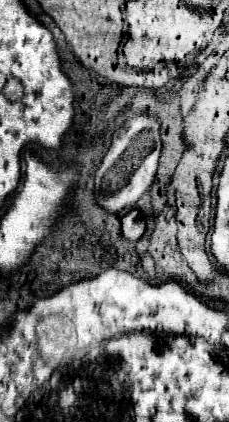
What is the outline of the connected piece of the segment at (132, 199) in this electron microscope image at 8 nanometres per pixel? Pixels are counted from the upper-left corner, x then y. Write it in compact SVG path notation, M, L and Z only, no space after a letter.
M138 115L128 119L112 139L108 153L102 159L94 175L94 201L108 213L118 215L124 209L136 205L136 201L150 189L160 157L162 141L160 141L160 123L148 115Z

